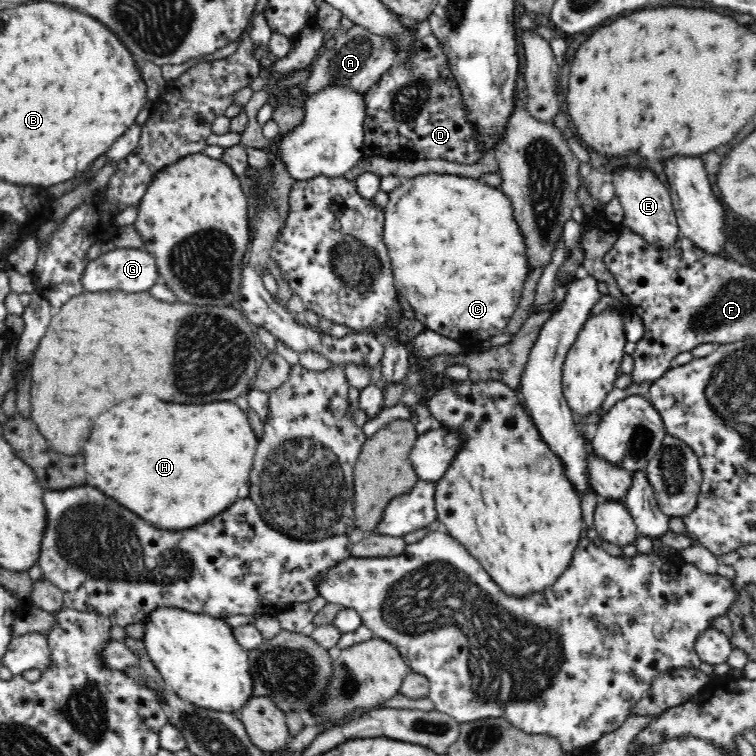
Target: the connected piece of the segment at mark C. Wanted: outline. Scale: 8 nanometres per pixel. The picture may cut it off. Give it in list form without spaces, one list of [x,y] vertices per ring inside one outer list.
[[[436,172],[418,174],[414,178],[402,180],[392,192],[388,193],[388,202],[382,213],[384,213],[382,243],[388,249],[390,268],[394,272],[394,280],[396,280],[394,286],[397,288],[397,292],[408,300],[414,318],[425,326],[425,330],[433,330],[455,341],[462,338],[475,338],[478,341],[483,341],[490,336],[507,332],[507,324],[520,304],[522,289],[530,268],[524,235],[514,220],[512,202],[508,200],[508,196],[504,192],[500,192],[498,188],[492,188],[488,184],[480,184],[478,180],[464,178],[464,176],[448,176],[448,174],[442,176]]]

